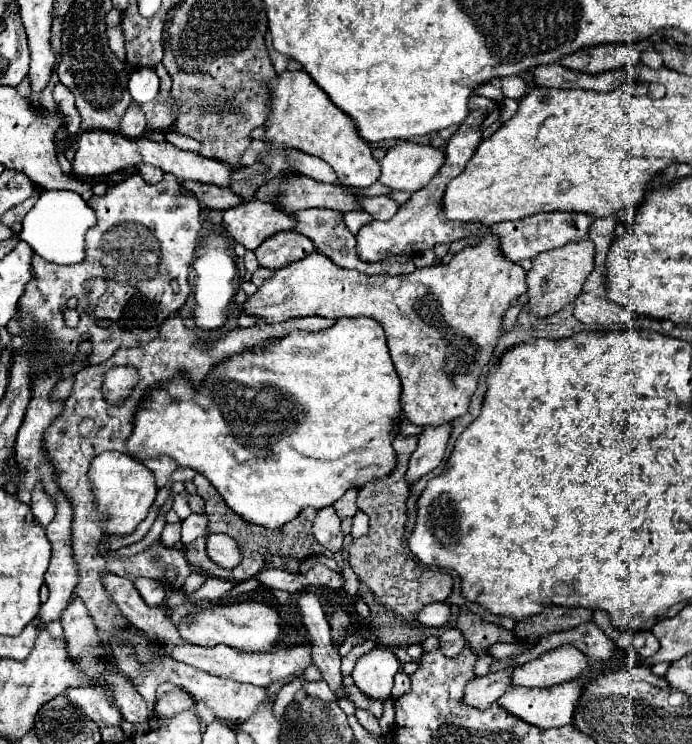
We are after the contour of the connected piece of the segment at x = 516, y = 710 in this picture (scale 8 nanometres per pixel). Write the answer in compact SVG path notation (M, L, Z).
M601 668L593 670L589 676L583 676L579 680L571 680L571 682L565 682L565 684L557 684L551 688L507 688L507 692L503 696L499 696L499 706L505 710L505 712L511 712L513 716L517 716L519 720L531 724L531 726L537 726L537 728L557 728L557 726L565 726L565 724L571 724L573 720L573 712L575 712L575 706L579 702L579 696L581 696L581 688L583 684L587 682L587 678L595 676L597 672L601 672Z

